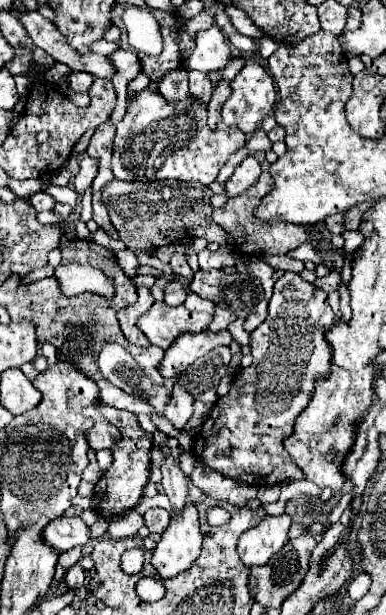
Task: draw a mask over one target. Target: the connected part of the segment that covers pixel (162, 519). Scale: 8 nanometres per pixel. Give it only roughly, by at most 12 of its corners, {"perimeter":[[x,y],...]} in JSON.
{"perimeter":[[151,508],[143,520],[151,534],[161,534],[171,512]]}

